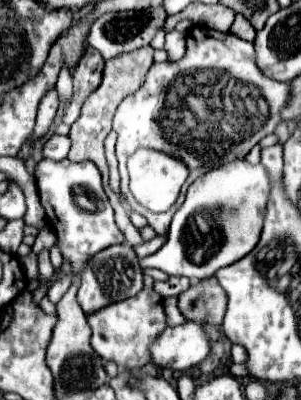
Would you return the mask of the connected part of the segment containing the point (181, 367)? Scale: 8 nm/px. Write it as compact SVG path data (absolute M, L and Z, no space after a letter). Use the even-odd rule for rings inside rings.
M186 321L178 327L166 327L150 347L152 363L174 371L188 371L210 355L210 337L202 323Z

